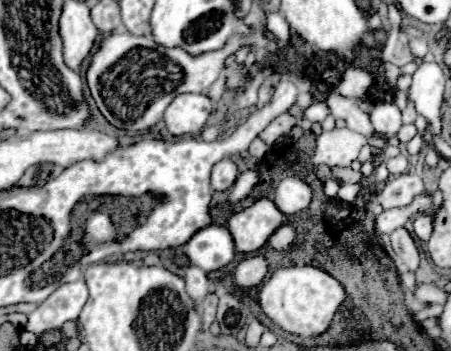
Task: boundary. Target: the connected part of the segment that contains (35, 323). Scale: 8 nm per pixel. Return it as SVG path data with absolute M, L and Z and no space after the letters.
M74 281L58 287L44 303L40 303L30 315L26 329L40 335L48 329L60 329L66 321L76 321L82 307L88 301L86 281Z

